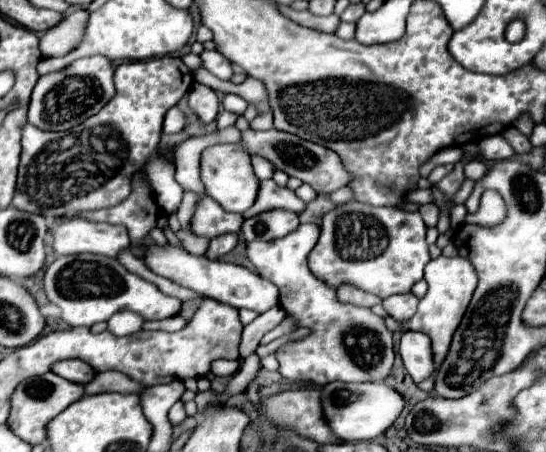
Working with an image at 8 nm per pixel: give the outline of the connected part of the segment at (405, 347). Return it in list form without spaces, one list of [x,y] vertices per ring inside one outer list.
[[[406,331],[400,339],[400,355],[404,361],[404,367],[412,375],[412,379],[418,383],[426,377],[430,377],[436,369],[434,365],[434,351],[432,341],[422,331]]]

